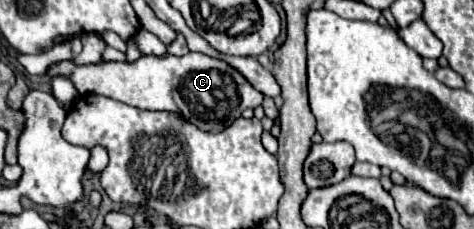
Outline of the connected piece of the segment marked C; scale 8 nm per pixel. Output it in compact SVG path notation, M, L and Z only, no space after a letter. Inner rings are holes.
M187 52L183 56L143 54L135 62L101 60L95 64L75 64L73 60L61 60L47 68L47 76L69 78L83 96L103 94L143 110L181 112L181 116L201 130L213 132L229 126L245 108L257 108L263 102L263 94L255 90L231 64L203 52ZM167 96L175 100L177 108L167 108Z

